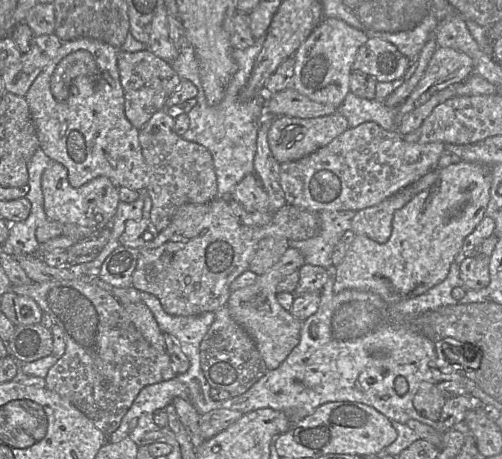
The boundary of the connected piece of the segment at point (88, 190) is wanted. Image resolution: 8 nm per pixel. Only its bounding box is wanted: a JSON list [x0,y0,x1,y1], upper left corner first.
[42,162,120,229]

